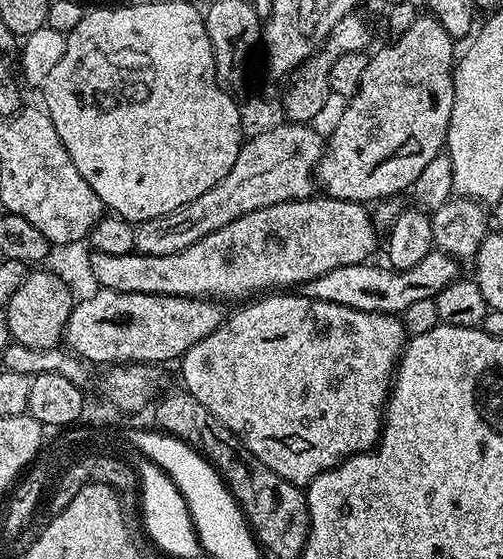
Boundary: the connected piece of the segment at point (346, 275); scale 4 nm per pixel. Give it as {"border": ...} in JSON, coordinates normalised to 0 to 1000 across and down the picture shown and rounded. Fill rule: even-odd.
{"border":[[[859,447],[853,454],[845,454],[845,462],[837,462],[837,469],[829,469],[829,476],[813,476],[811,479],[795,479],[791,483],[775,476],[751,479],[746,469],[724,469],[720,472],[704,472],[702,476],[670,476],[630,497],[612,501],[608,508],[600,510],[598,522],[600,528],[624,537],[670,540],[678,547],[694,547],[696,551],[726,555],[728,558],[797,562],[805,555],[805,547],[829,540],[829,533],[863,533],[879,515],[893,512],[897,503],[907,499],[909,494],[905,472],[907,467],[891,458],[889,453]]]}

